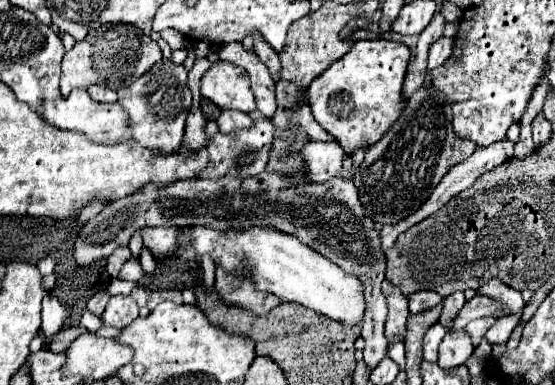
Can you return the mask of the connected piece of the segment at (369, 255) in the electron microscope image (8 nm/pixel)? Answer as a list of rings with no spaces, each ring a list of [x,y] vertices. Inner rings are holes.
[[[261,172],[251,178],[197,178],[193,182],[173,182],[173,186],[165,186],[165,190],[141,190],[141,194],[133,194],[133,198],[121,198],[117,202],[107,204],[95,218],[91,218],[81,230],[79,236],[75,238],[73,244],[73,258],[77,266],[89,266],[95,260],[107,258],[113,254],[115,248],[127,246],[129,238],[133,232],[141,226],[217,226],[223,230],[229,230],[233,226],[261,226],[261,222],[271,222],[271,226],[277,226],[281,232],[293,234],[301,238],[309,248],[317,250],[331,262],[335,262],[343,272],[355,274],[361,278],[365,288],[365,302],[367,302],[367,312],[365,312],[365,322],[363,322],[363,340],[365,340],[365,350],[363,350],[363,360],[371,368],[375,366],[381,358],[387,354],[387,338],[383,334],[383,324],[387,318],[387,302],[381,294],[381,282],[385,280],[385,254],[381,254],[379,248],[379,232],[373,230],[373,220],[365,214],[365,208],[359,202],[357,188],[353,186],[351,180],[345,178],[331,178],[329,182],[323,184],[307,184],[301,190],[291,188],[293,182],[287,178],[281,178],[275,172]]]

